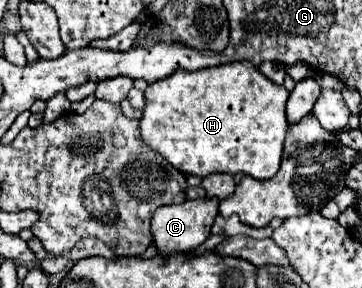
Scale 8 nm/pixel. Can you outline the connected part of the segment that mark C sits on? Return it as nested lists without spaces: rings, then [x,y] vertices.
[[[204,197],[204,199],[194,199],[194,201],[184,201],[182,205],[164,205],[154,211],[152,215],[152,233],[154,233],[154,243],[158,249],[168,255],[172,251],[194,251],[198,245],[202,245],[208,235],[210,227],[218,215],[218,203],[220,199],[216,197]]]

